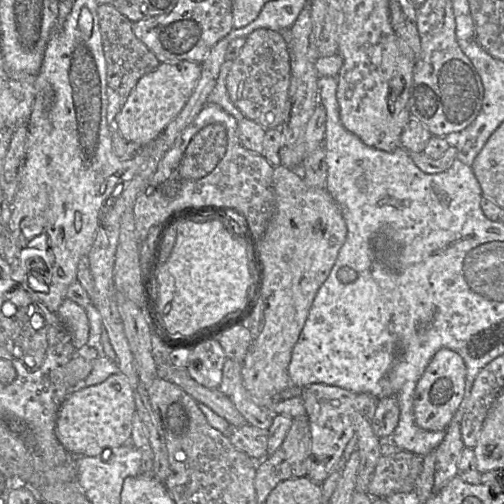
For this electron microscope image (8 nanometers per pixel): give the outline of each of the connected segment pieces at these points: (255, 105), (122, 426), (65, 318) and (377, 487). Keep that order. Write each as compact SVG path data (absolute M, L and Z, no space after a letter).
M257 29L246 37L246 42L227 76L226 87L232 103L245 118L258 123L265 130L280 128L287 116L289 60L289 49L280 32Z
M113 374L104 382L74 390L63 402L56 419L55 433L64 448L75 457L101 457L104 450L112 450L131 443L132 422L136 411L133 390L124 375Z
M65 298L57 314L67 329L75 349L86 346L89 338L89 321L86 310L69 298Z
M404 450L390 456L380 456L367 493L372 498L386 498L395 493L413 492L422 465L422 456Z

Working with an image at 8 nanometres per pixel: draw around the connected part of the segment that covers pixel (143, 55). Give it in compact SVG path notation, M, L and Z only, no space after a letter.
M100 4L97 7L102 46L106 60L107 86L123 99L127 99L138 81L154 71L160 64L158 59L135 35L133 23L113 6Z

